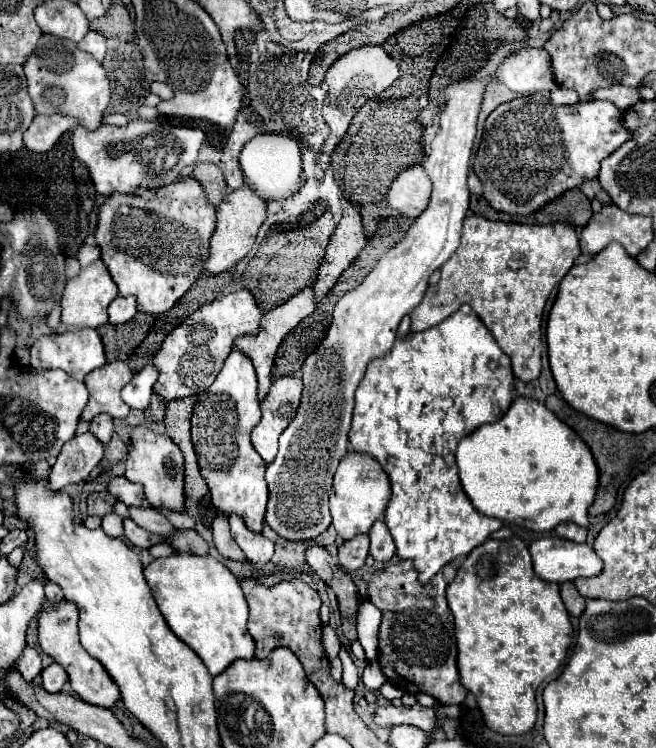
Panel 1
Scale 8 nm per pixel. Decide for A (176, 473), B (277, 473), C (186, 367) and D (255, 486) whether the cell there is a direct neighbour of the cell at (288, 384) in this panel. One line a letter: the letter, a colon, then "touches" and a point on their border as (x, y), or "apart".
A: apart
B: touches (290, 422)
C: apart
D: touches (251, 433)

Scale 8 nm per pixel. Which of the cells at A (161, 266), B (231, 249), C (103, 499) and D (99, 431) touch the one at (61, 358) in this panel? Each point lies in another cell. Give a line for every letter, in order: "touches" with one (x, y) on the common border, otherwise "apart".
A: apart
B: apart
C: apart
D: apart

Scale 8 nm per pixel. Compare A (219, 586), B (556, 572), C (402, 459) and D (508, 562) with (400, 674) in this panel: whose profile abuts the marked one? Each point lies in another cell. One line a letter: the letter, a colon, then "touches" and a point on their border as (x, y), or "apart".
A: apart
B: apart
C: touches (417, 570)
D: touches (454, 631)

